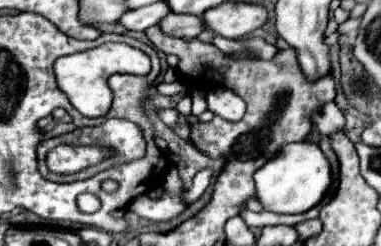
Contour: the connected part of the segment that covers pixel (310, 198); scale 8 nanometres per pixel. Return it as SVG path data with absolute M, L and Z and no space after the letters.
M309 141L291 143L283 147L283 151L279 151L277 157L273 157L255 173L257 199L267 211L273 211L273 213L309 211L311 207L323 201L331 183L333 183L333 177L331 177L329 159L325 157L325 153L317 143L309 143Z

